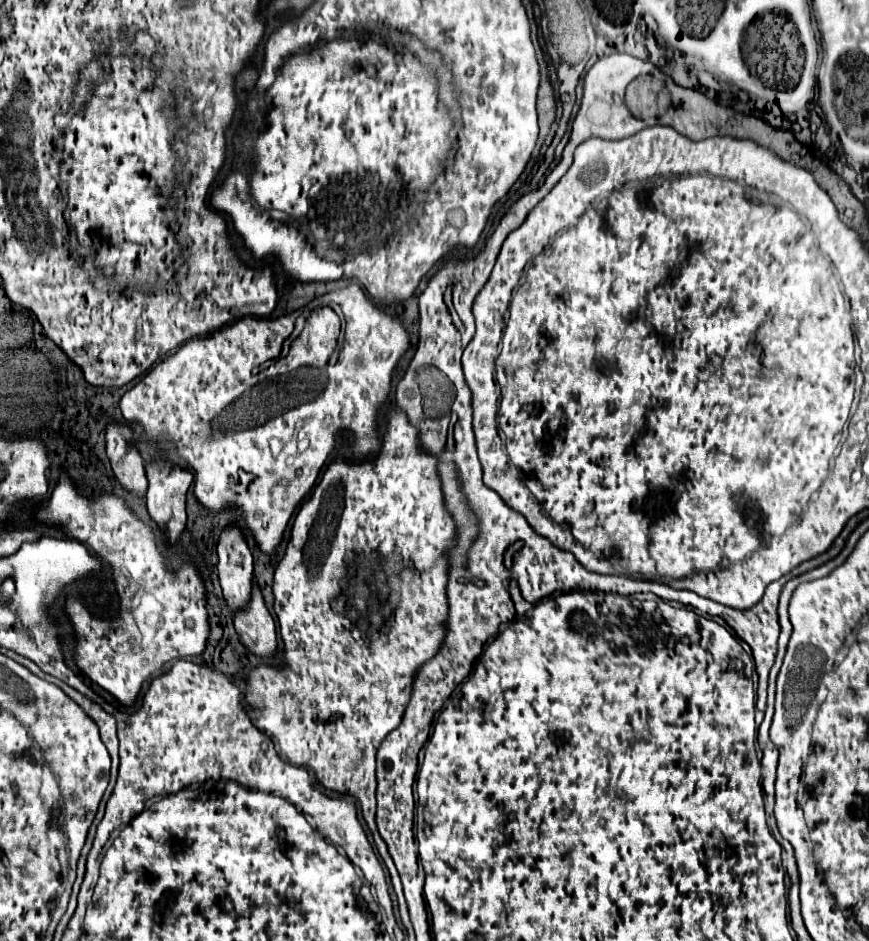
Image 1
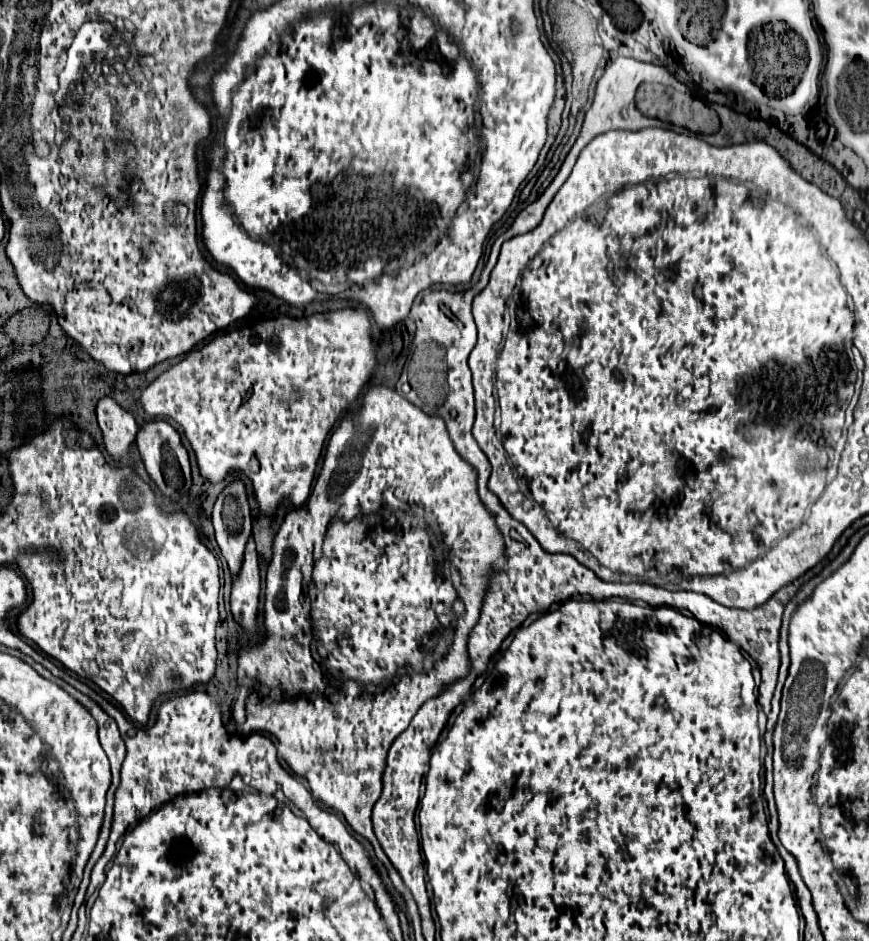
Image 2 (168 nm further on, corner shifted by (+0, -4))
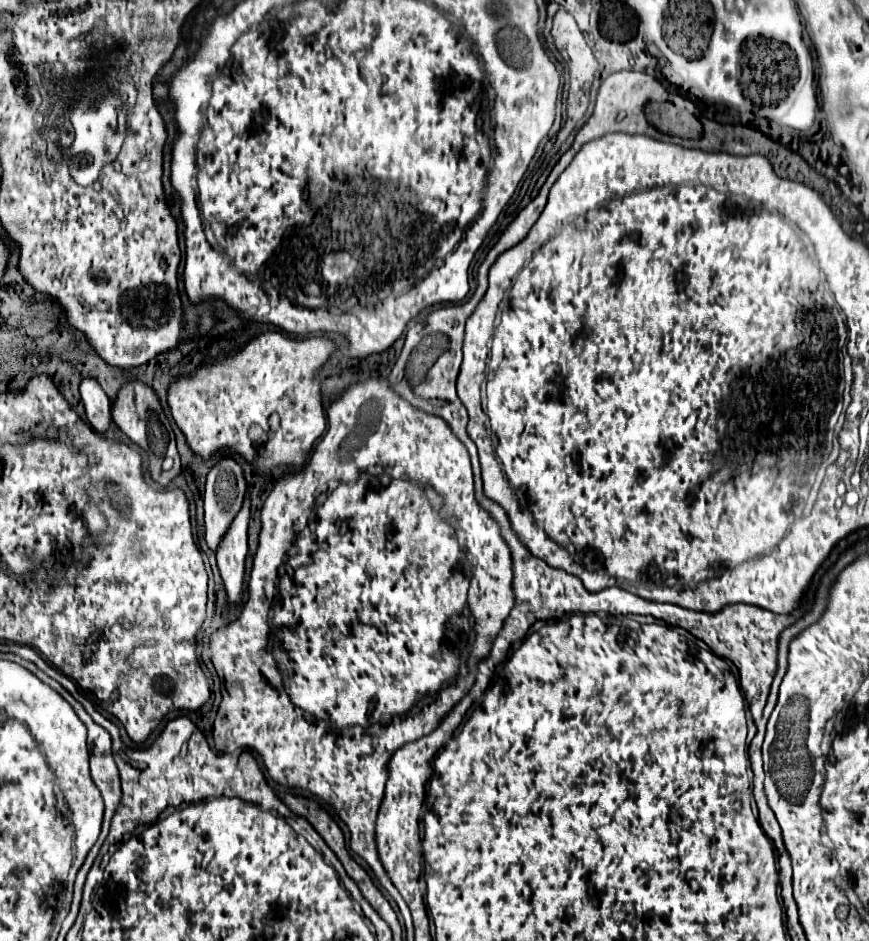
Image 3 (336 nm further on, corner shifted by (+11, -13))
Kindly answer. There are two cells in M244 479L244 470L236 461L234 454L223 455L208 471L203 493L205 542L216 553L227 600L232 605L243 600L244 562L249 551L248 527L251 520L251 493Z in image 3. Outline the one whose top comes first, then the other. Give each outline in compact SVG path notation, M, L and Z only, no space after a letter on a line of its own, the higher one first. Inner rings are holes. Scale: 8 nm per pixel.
M234 454L223 455L208 471L205 492L203 493L203 505L205 512L205 542L213 550L217 550L220 538L228 530L232 520L243 504L245 493L249 490L246 480L244 480L244 470L239 462L236 461Z
M245 493L243 504L225 531L215 550L227 600L232 605L242 602L245 560L249 551L248 527L251 520L251 493Z

